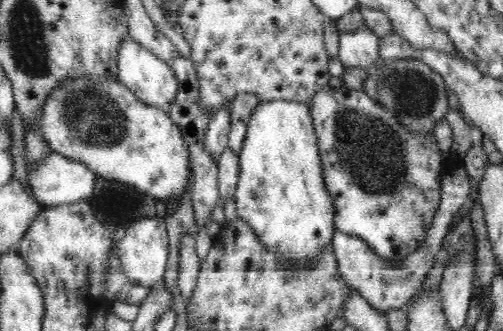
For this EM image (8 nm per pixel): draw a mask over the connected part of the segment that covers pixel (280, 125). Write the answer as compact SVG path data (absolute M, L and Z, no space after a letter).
M285 99L261 101L250 116L247 135L238 154L239 182L234 197L236 217L250 224L264 246L270 247L276 254L294 258L299 267L304 267L306 262L323 251L323 247L331 244L336 230L332 198L325 190L323 165L309 104Z

